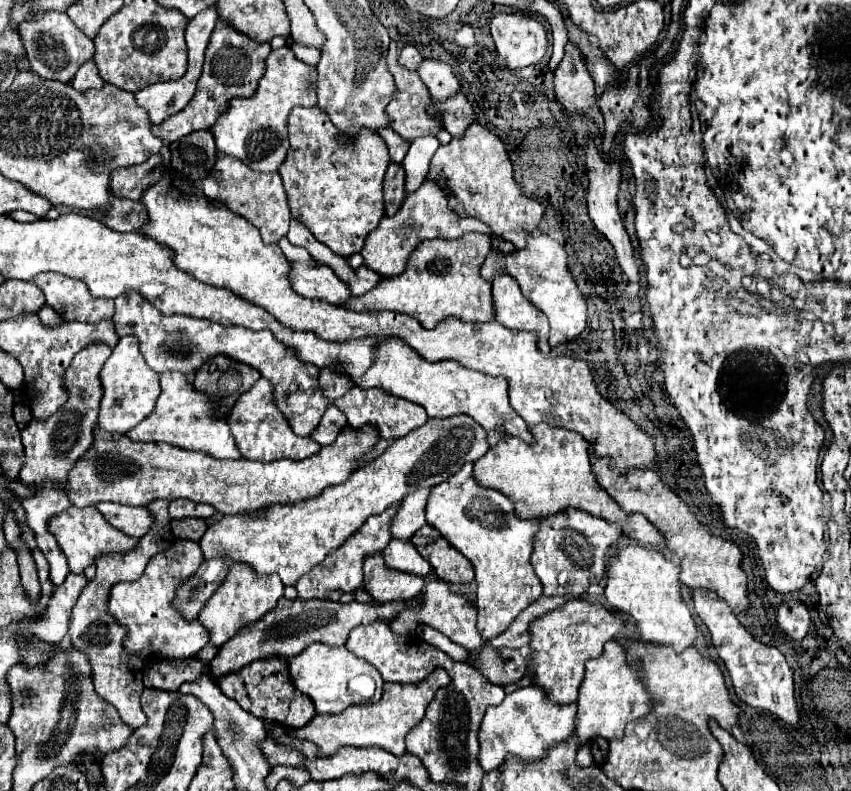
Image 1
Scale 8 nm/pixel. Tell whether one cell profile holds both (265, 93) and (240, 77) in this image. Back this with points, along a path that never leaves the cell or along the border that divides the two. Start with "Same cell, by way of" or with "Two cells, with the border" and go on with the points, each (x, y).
Two cells, with the border (209, 130), (221, 116), (221, 113), (226, 112), (231, 99), (249, 98), (255, 94), (259, 79), (265, 74), (265, 61), (273, 51)

